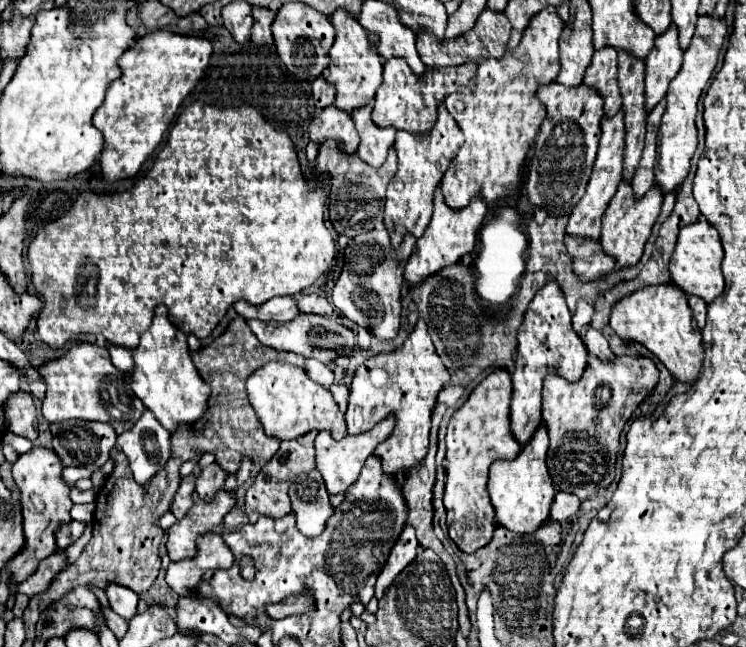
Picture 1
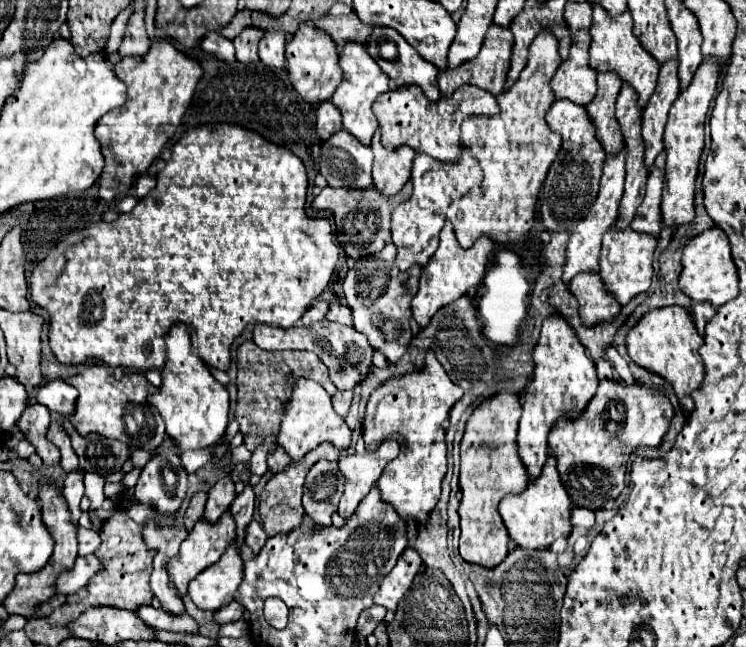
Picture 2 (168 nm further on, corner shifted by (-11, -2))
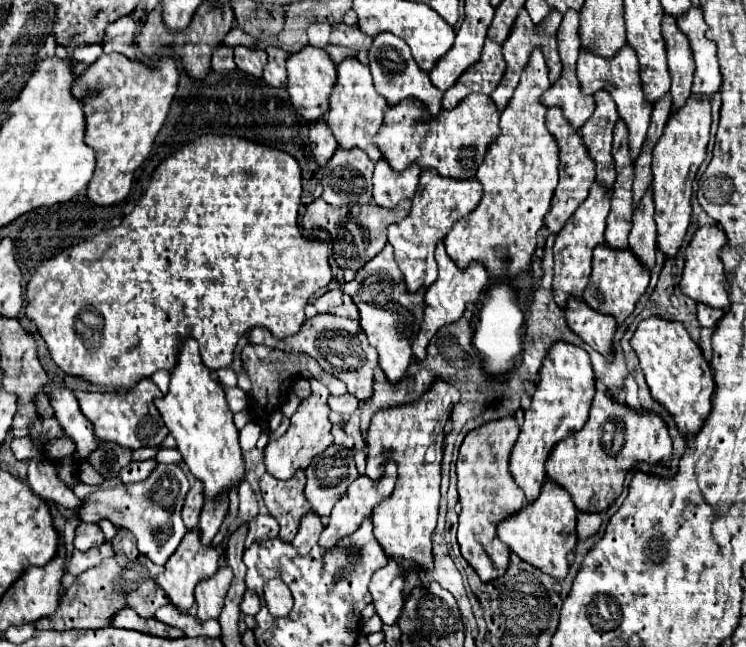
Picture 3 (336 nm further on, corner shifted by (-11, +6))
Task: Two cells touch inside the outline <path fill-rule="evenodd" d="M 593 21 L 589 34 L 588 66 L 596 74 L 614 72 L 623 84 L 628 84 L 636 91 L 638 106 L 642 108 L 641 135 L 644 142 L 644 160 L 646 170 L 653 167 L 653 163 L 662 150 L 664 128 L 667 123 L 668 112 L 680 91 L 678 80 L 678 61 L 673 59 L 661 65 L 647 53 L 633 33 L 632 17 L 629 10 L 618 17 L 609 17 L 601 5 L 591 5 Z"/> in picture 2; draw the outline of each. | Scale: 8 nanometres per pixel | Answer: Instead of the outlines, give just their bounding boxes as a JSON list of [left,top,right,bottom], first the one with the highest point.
[[588,4,660,110],[641,59,680,170]]

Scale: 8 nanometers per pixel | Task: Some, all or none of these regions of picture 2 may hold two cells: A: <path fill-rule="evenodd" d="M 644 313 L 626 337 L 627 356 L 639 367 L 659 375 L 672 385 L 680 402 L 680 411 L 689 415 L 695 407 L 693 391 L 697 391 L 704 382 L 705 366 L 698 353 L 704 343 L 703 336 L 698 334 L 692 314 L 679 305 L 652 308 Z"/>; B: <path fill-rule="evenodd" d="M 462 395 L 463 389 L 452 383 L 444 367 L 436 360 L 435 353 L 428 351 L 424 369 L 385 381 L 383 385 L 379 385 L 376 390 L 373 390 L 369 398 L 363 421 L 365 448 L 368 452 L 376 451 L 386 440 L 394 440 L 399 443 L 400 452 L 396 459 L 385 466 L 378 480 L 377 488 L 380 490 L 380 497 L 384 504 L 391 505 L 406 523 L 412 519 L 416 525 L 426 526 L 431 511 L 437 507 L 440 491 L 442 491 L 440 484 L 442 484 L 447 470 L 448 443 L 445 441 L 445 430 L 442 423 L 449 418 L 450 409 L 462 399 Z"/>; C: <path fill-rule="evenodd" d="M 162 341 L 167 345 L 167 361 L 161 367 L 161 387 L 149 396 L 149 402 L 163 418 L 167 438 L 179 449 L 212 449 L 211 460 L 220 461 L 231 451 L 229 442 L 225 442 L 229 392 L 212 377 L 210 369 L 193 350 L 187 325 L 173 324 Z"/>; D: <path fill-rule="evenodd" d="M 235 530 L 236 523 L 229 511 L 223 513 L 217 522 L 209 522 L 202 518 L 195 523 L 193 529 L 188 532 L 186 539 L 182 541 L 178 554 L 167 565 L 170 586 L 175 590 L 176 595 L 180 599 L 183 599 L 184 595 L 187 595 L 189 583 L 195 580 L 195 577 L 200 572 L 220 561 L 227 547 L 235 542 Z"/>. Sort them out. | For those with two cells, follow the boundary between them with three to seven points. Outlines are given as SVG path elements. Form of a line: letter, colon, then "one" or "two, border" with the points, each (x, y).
A: one
B: one
C: one
D: one

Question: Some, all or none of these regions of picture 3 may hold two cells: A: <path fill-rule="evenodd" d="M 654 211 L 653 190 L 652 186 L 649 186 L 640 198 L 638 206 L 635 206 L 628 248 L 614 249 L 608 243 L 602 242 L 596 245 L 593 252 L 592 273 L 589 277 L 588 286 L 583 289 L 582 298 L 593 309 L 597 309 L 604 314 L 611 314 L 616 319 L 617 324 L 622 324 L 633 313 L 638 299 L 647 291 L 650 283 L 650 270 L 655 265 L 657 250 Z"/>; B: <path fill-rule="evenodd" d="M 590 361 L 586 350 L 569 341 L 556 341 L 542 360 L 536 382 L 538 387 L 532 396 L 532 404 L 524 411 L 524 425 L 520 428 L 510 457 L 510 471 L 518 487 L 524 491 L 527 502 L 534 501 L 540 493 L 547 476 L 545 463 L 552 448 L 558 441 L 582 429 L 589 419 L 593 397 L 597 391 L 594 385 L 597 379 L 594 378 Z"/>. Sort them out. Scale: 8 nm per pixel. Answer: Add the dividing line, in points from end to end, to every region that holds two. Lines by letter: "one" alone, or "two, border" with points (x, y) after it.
A: two, border (629, 246), (638, 258), (649, 270)
B: one

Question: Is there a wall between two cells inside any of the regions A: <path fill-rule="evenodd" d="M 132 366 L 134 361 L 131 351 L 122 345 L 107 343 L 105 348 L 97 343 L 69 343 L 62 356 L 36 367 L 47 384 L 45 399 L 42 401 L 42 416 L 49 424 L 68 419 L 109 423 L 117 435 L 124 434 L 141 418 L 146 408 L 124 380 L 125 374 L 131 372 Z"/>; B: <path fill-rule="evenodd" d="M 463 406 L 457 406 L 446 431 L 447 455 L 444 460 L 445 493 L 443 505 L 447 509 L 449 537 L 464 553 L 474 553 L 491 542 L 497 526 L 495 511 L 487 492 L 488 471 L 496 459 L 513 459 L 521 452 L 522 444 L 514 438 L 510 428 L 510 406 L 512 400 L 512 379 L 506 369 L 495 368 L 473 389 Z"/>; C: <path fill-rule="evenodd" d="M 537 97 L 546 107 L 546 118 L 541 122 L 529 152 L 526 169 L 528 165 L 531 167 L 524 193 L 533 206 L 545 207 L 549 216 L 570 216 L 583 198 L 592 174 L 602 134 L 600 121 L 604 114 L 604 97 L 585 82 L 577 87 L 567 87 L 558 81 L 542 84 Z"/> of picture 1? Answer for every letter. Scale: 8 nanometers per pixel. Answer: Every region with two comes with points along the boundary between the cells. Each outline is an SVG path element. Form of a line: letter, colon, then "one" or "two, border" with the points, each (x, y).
A: two, border (106, 348), (110, 360), (124, 374)
B: one
C: one

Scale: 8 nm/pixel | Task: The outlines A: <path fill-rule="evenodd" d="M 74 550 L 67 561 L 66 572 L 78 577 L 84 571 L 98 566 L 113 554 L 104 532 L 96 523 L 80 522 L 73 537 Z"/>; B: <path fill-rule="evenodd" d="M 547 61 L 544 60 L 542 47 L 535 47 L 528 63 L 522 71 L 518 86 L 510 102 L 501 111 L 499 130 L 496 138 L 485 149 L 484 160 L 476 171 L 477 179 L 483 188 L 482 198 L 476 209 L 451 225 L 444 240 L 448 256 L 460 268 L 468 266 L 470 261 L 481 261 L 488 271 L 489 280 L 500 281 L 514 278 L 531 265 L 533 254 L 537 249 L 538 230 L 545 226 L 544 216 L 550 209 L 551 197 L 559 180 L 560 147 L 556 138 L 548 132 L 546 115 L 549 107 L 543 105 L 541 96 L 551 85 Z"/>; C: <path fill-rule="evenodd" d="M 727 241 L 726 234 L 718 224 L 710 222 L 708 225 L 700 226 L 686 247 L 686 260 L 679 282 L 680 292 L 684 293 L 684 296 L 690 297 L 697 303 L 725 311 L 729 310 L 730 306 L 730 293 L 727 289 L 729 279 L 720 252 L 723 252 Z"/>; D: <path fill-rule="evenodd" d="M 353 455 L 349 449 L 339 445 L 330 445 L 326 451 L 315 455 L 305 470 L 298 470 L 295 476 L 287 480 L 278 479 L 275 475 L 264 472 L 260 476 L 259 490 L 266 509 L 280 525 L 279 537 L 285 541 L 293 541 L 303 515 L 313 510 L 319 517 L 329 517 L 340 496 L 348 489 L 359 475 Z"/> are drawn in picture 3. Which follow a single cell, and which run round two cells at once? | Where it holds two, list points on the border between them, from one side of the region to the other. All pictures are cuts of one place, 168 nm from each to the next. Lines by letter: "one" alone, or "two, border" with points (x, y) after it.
A: two, border (106, 541), (96, 546), (91, 546), (87, 550), (75, 548)
B: one
C: one
D: two, border (305, 470), (306, 480), (303, 495), (311, 509)

